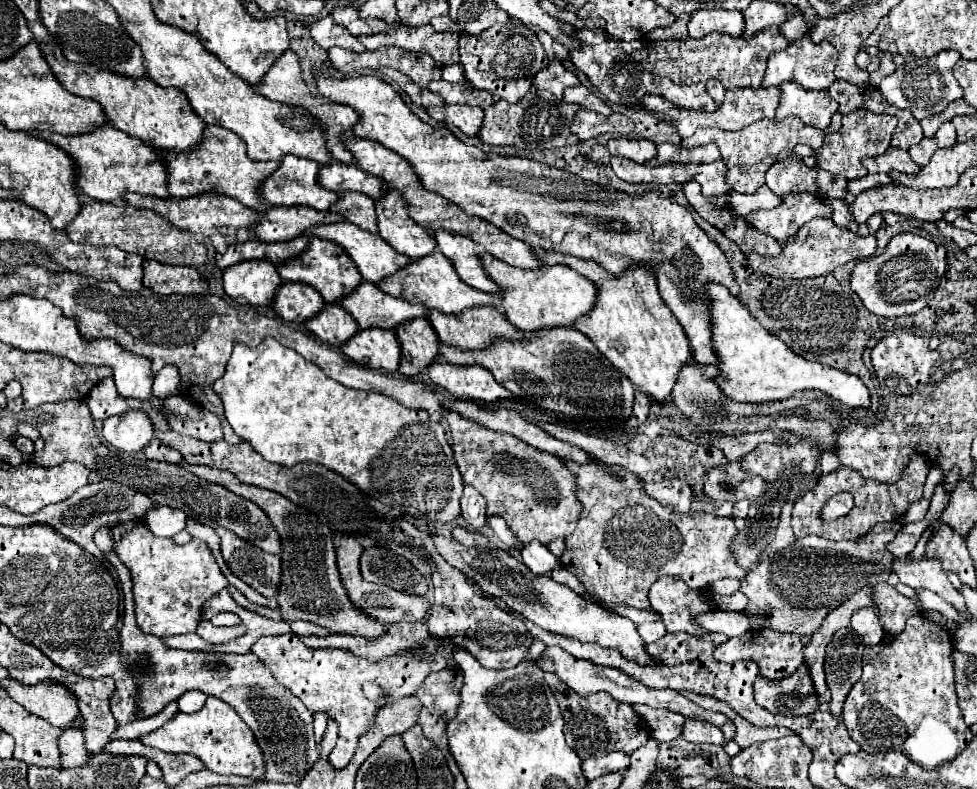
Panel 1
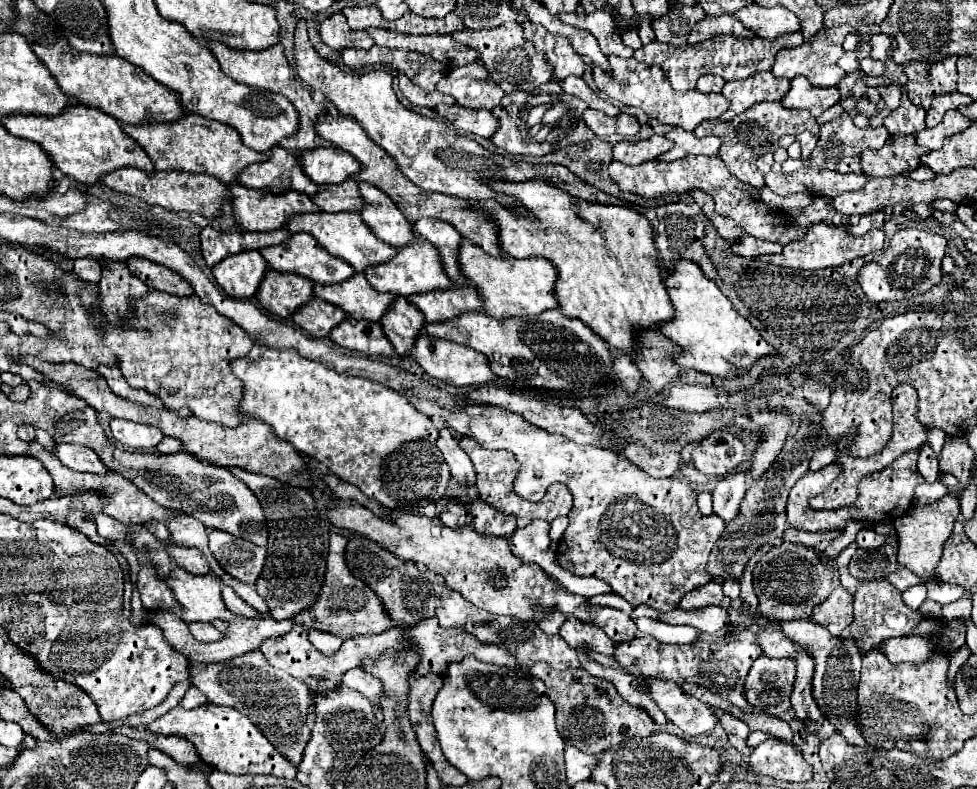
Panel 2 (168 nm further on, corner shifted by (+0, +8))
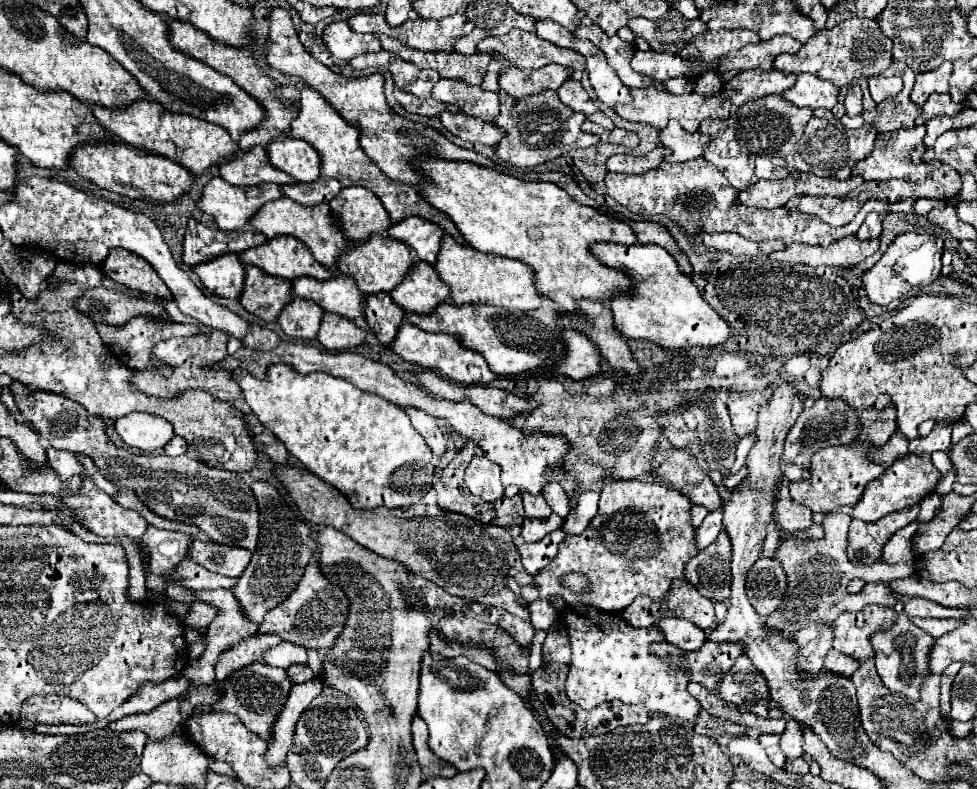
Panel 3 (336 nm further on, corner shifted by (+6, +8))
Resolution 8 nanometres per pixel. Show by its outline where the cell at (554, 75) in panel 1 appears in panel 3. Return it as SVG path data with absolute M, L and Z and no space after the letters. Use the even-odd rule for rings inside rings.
M511 29L505 35L499 35L499 37L489 35L483 41L479 41L477 53L491 55L495 51L505 55L509 63L519 65L523 69L525 67L539 69L549 63L559 63L575 73L581 73L585 69L585 61L581 53L557 47L549 41L539 39L535 33L523 31L523 29Z

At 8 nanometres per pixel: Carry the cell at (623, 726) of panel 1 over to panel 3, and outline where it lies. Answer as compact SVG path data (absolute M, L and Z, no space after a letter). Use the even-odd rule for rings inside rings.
M543 663L531 677L531 683L537 691L539 701L545 707L545 713L549 717L549 721L555 725L555 729L569 737L569 739L587 739L587 737L597 737L597 735L605 735L621 725L633 725L633 723L647 723L649 721L649 713L647 709L643 709L643 705L625 705L621 701L607 701L591 711L581 709L579 705L575 705L567 693L565 693L565 681L567 681L567 673L569 667L563 663Z

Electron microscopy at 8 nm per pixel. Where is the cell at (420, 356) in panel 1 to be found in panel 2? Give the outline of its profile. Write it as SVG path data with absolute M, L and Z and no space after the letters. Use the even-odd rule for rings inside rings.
M397 297L393 305L389 305L389 313L381 317L381 327L387 333L387 339L395 347L395 351L403 357L411 353L413 343L423 327L423 315L415 305L411 305L407 299Z

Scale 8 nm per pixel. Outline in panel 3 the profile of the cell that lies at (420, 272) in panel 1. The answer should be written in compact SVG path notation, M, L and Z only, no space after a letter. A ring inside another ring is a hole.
M387 235L371 237L371 241L359 243L353 249L349 249L347 255L339 257L339 271L353 277L359 291L363 291L365 295L393 291L409 275L413 265L415 265L413 249L407 247L403 241L397 241L397 239L387 237Z

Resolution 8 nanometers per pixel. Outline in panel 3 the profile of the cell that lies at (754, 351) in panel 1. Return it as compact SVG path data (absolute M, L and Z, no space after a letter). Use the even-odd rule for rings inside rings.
M595 243L595 245L591 245L591 249L593 249L595 257L599 257L599 261L607 263L609 267L617 267L617 269L625 271L633 281L631 297L617 295L611 301L615 325L619 327L619 331L625 337L649 341L649 343L661 347L663 351L689 351L691 347L717 347L717 345L731 339L729 323L703 299L703 295L701 295L699 287L693 283L693 279L679 271L675 259L663 247L641 245L641 243L635 243L631 247L617 245L617 243Z

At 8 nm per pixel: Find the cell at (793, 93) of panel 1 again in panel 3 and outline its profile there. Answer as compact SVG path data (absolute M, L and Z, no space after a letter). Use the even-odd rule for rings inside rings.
M809 73L797 75L797 81L791 89L785 89L781 97L797 107L809 107L809 109L831 109L837 103L839 87L831 85L829 81L817 79Z

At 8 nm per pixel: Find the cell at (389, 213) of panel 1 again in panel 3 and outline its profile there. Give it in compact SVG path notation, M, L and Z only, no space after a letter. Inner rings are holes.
M347 187L331 203L331 211L343 223L345 235L351 241L369 241L375 233L385 233L393 223L383 203L369 189Z

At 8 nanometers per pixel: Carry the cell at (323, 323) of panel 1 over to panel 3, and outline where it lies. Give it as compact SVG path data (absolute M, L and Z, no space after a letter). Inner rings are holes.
M293 297L293 301L281 311L277 317L281 329L285 335L295 337L295 339L317 339L321 321L323 321L323 309L315 305L309 299Z

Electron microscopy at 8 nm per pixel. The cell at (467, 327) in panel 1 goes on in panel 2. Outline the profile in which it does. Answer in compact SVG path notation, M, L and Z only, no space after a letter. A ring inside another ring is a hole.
M453 285L433 293L415 293L407 297L423 313L427 323L439 323L453 319L467 311L481 311L481 295L473 285Z

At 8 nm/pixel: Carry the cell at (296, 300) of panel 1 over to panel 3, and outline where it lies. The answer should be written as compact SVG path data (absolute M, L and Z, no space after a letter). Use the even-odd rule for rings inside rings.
M245 265L247 277L241 305L263 321L275 321L283 307L293 299L293 285L287 279L267 275L255 265Z

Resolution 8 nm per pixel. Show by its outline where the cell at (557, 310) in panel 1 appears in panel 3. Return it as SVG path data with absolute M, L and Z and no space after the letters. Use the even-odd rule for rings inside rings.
M449 235L441 241L441 251L435 263L439 277L451 287L451 297L457 305L495 305L503 309L535 309L543 299L535 289L535 271L517 259L479 253L473 247L461 245Z

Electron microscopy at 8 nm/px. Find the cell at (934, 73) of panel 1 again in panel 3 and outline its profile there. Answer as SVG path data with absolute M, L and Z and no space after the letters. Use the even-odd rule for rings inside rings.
M945 61L941 67L925 73L917 73L915 87L911 91L911 101L915 105L923 105L931 93L947 93L951 77L951 61Z

